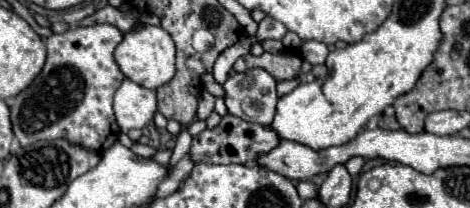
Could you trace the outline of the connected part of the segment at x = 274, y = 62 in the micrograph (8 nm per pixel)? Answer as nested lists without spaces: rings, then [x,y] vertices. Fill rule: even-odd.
[[[285,51],[285,53],[263,53],[261,57],[255,55],[245,55],[239,57],[235,63],[235,71],[247,71],[253,67],[261,67],[267,73],[271,73],[275,77],[275,81],[283,81],[283,79],[293,79],[299,69],[301,69],[301,55],[293,53],[293,51]]]

